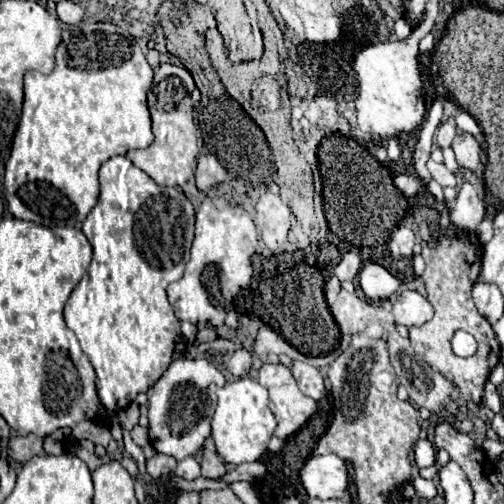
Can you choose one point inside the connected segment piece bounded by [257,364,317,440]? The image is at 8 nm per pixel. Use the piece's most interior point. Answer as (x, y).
(291, 407)

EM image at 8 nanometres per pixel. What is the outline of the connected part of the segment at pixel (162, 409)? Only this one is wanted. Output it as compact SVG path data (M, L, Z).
M179 358L163 372L163 376L149 390L149 438L157 452L169 454L177 460L193 456L201 444L211 436L211 416L217 406L215 386L223 386L225 376L205 358Z

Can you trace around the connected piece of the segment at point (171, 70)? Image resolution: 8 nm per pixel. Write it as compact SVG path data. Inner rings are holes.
M161 64L155 72L153 80L153 100L149 102L151 120L153 120L153 134L155 140L145 150L133 150L127 154L131 162L149 174L159 186L183 186L191 172L195 170L199 148L197 148L197 134L193 122L193 104L191 104L191 90L195 90L193 76L183 66L175 64Z

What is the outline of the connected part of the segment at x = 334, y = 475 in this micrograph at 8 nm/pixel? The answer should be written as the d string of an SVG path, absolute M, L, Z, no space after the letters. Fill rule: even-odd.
M335 454L311 456L299 472L309 498L341 498L349 484L345 462Z

